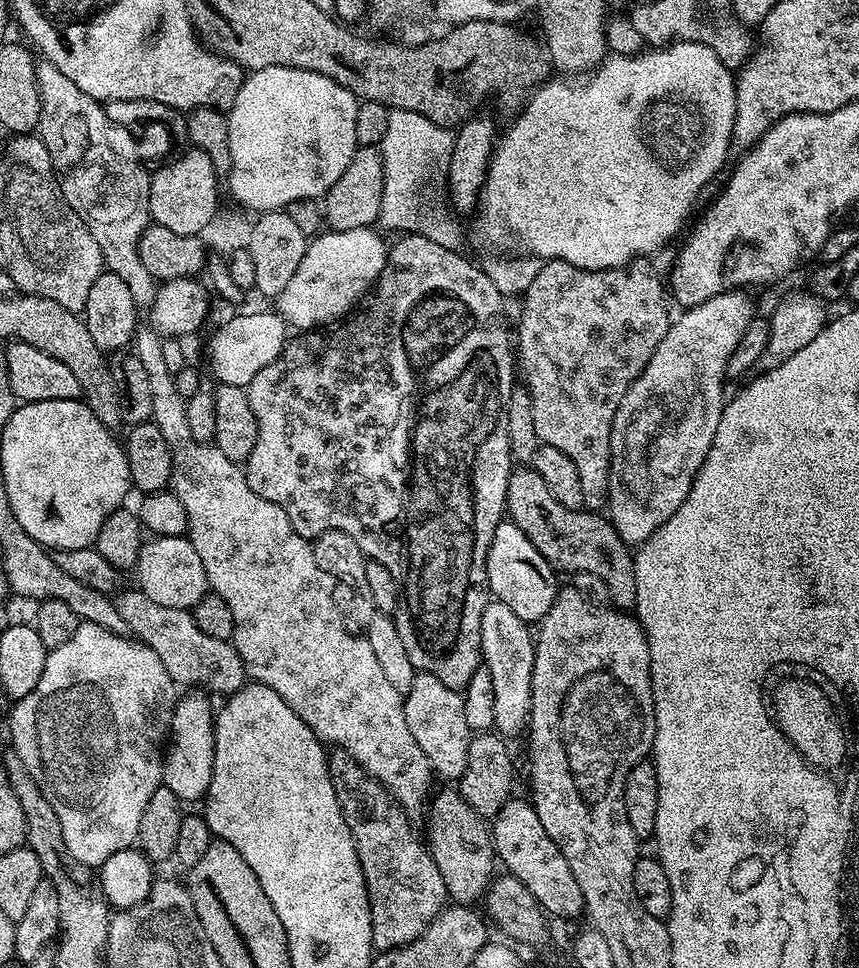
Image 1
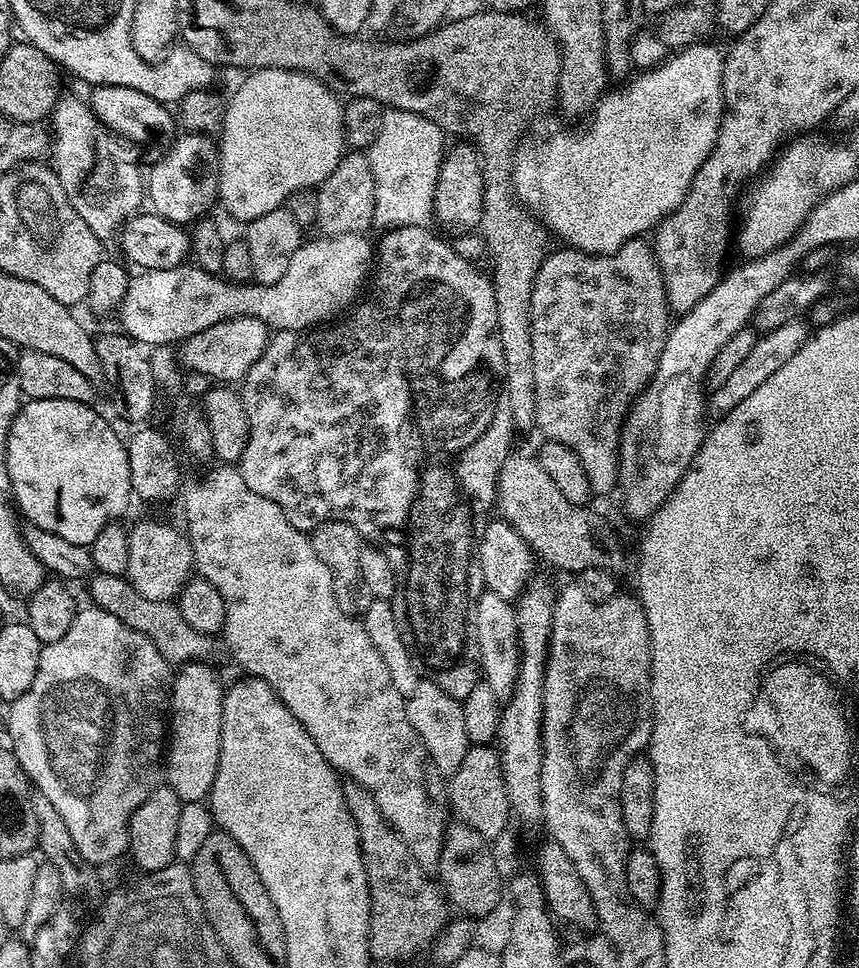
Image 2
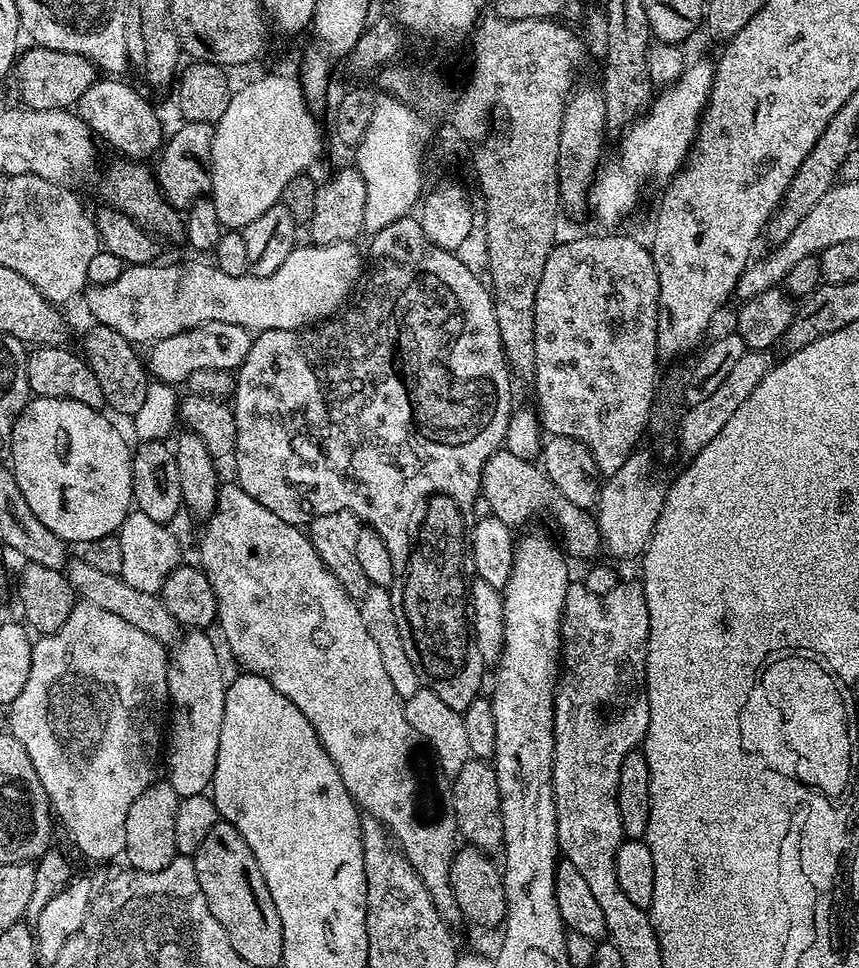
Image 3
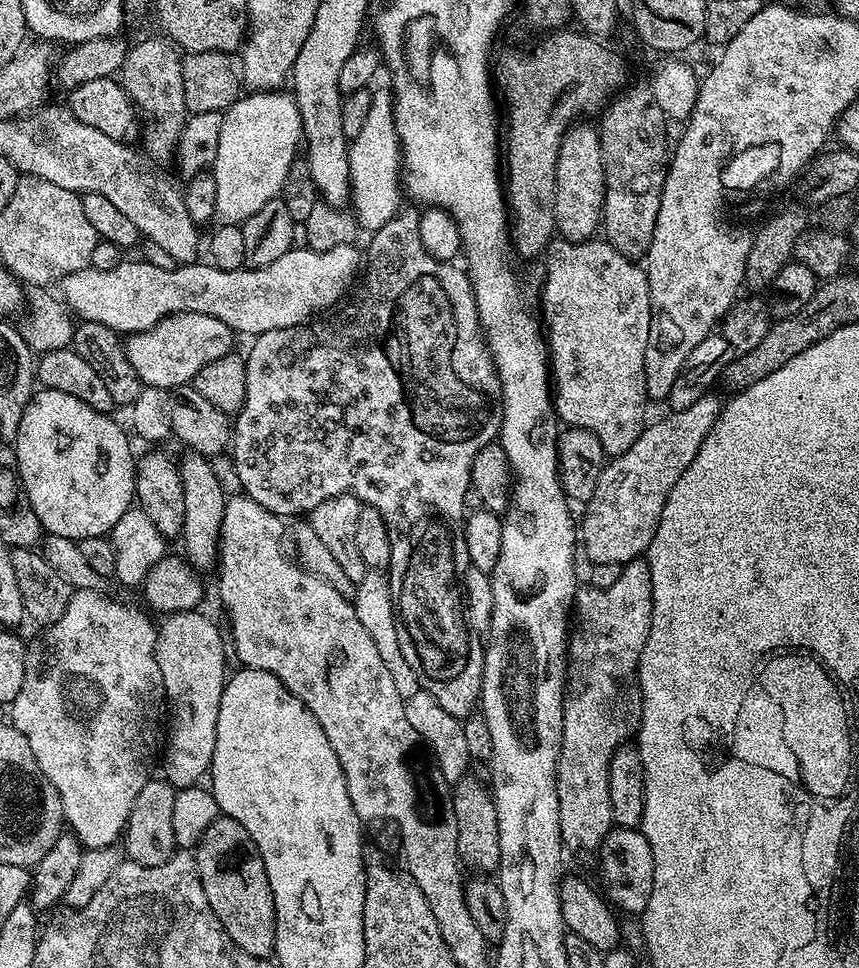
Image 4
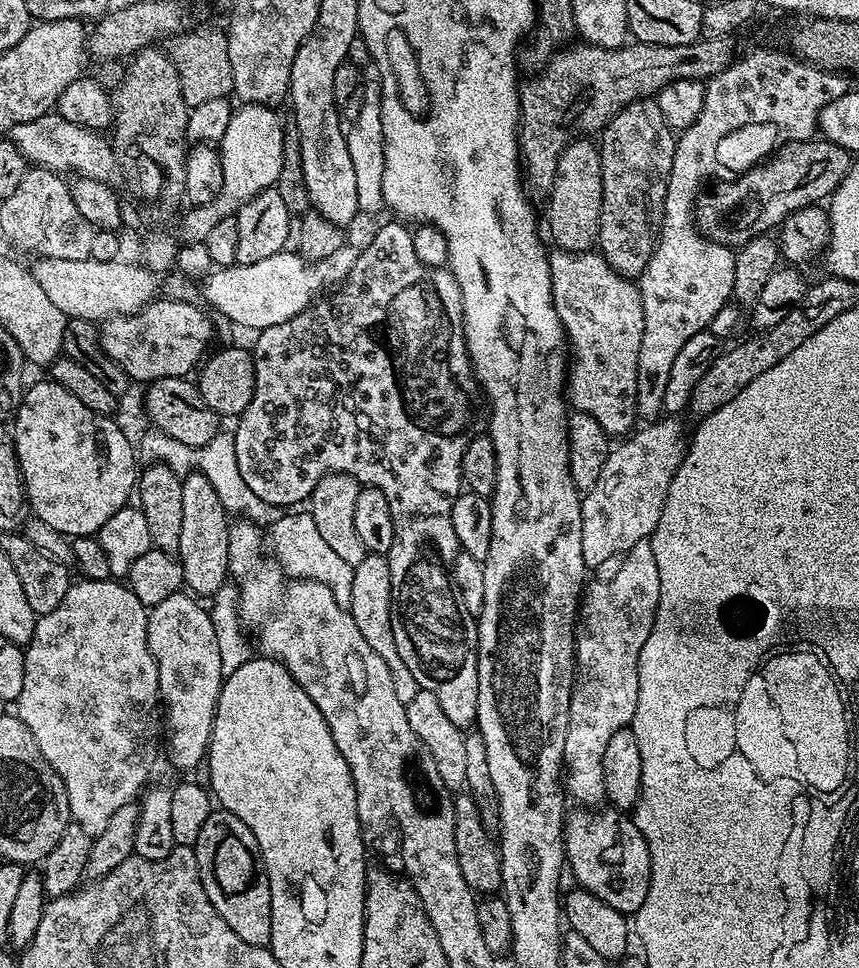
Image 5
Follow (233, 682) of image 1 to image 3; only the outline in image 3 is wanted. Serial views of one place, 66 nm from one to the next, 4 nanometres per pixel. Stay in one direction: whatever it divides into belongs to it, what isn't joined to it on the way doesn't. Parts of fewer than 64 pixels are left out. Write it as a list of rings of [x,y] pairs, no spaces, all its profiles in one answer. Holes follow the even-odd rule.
[[[83,558],[69,559],[66,575],[70,586],[83,603],[99,606],[101,610],[110,610],[110,614],[118,614],[118,618],[130,622],[130,626],[143,630],[144,633],[150,634],[150,638],[162,642],[165,646],[175,644],[181,635],[182,625],[176,621],[174,614],[170,614],[170,610],[166,610],[159,595],[134,590],[134,586],[128,585],[121,576],[99,571]]]

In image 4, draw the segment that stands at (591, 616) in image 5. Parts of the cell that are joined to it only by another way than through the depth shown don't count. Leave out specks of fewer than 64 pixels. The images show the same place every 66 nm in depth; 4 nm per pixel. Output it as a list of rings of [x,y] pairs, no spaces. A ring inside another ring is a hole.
[[[637,558],[623,565],[614,586],[577,587],[574,597],[574,623],[570,628],[566,657],[562,746],[556,767],[560,837],[564,840],[565,849],[595,853],[606,834],[614,827],[610,806],[610,758],[614,758],[614,750],[629,743],[640,730],[642,698],[638,669],[640,652],[646,646],[651,621],[652,583],[647,559]]]

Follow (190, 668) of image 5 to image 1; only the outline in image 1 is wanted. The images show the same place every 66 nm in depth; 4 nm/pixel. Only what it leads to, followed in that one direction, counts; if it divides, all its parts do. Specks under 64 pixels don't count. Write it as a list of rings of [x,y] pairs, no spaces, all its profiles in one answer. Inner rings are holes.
[[[192,690],[186,696],[181,695],[172,712],[170,741],[165,753],[163,766],[163,785],[183,803],[203,801],[208,793],[210,778],[214,772],[214,730],[216,718],[214,704],[203,691]]]

